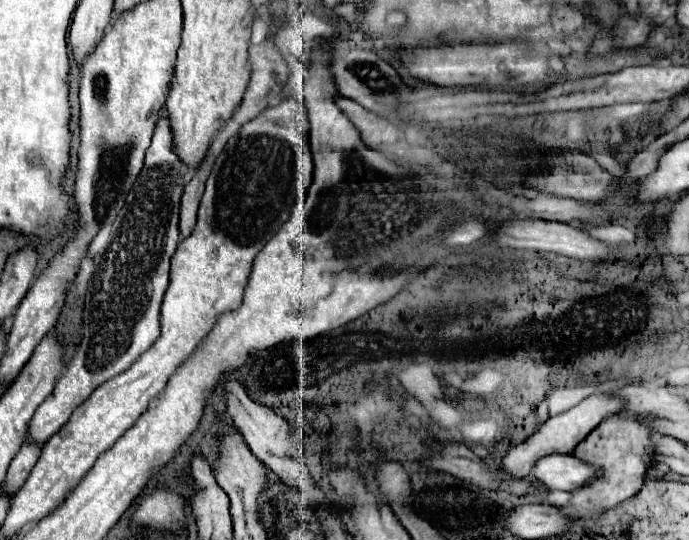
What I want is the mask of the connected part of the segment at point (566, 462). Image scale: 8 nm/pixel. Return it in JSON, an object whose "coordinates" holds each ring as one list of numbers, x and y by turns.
{"coordinates":[[550,455,542,457,534,463,534,471,530,471,536,481,540,481,546,489,560,489,560,491,574,491,582,487,586,481,596,477,596,471,582,463,572,455]]}

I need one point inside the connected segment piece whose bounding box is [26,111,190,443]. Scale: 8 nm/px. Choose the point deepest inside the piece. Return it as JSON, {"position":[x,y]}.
{"position":[122,315]}

